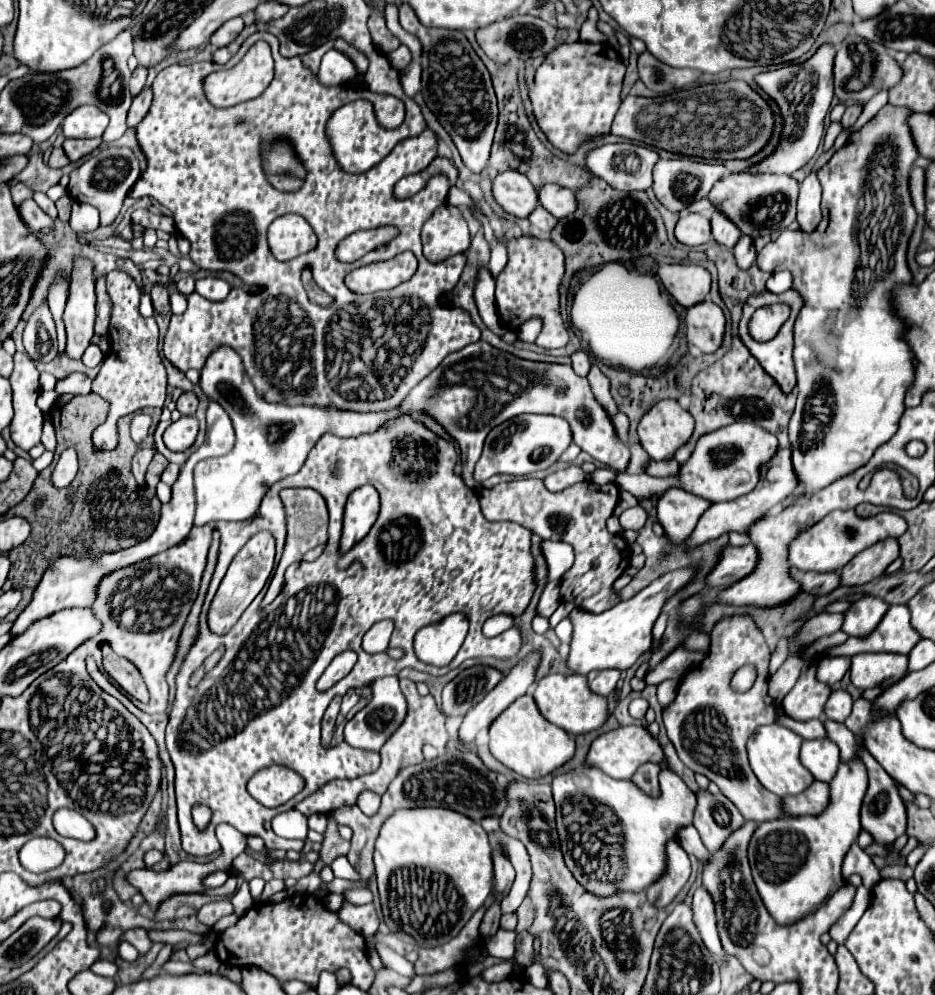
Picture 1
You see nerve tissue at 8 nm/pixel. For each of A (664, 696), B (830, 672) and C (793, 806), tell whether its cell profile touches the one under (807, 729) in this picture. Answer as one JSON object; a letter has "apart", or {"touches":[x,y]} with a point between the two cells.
{"A":"apart","B":"apart","C":"apart"}

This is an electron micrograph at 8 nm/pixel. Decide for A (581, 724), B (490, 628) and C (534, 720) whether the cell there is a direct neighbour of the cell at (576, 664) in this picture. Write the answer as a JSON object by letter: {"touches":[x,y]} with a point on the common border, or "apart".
{"A":{"touches":[577,673]},"B":"apart","C":"apart"}

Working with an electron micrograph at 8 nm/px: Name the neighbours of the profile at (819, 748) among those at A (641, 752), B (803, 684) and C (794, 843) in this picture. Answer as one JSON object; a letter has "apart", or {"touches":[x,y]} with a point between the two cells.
{"A":"apart","B":"apart","C":{"touches":[836,773]}}

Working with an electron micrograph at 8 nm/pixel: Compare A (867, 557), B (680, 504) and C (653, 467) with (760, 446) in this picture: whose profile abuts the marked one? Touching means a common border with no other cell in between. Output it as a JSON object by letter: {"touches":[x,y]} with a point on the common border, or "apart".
{"A":"apart","B":{"touches":[687,493]},"C":{"touches":[662,477]}}

